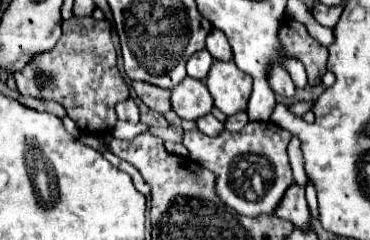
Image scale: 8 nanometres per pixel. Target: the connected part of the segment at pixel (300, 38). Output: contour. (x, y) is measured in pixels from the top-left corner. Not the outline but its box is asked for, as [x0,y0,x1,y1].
[279,21,327,85]

